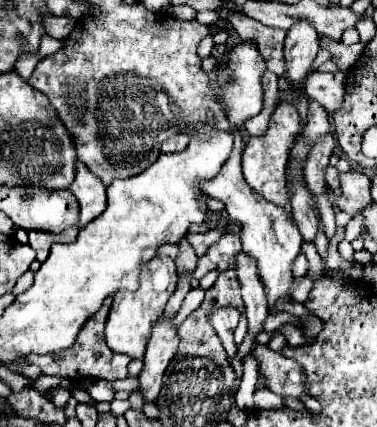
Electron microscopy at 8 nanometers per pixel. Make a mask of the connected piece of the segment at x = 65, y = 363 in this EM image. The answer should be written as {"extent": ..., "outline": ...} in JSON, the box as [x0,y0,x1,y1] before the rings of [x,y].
{"extent":[27,296,131,382],"outline":[[[113,296],[105,298],[101,310],[89,318],[89,322],[85,322],[73,342],[71,348],[59,352],[59,354],[45,354],[45,356],[27,356],[27,362],[31,364],[39,364],[43,368],[43,374],[51,374],[51,376],[61,376],[61,378],[69,378],[71,382],[81,382],[85,378],[99,378],[99,380],[117,380],[117,378],[125,378],[127,376],[127,364],[131,362],[131,358],[123,356],[123,354],[115,354],[107,348],[105,344],[105,318],[109,314]]]}

